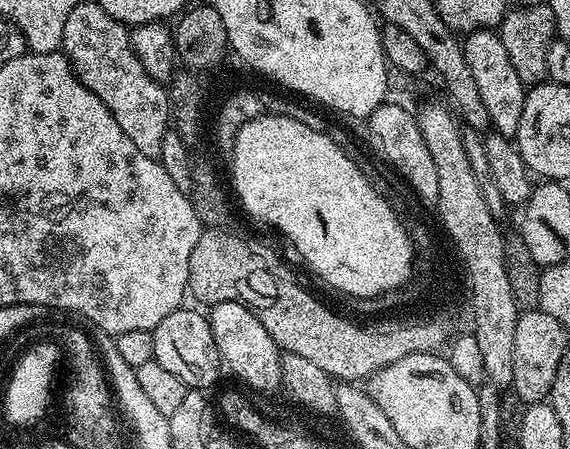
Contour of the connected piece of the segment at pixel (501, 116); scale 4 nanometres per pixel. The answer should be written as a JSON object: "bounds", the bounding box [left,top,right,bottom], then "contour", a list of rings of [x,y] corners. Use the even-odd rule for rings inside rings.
{"bounds":[463,29,526,138],"contour":[[[475,29],[463,38],[464,58],[474,74],[474,84],[478,86],[478,95],[482,95],[482,103],[486,103],[486,111],[492,120],[491,128],[503,137],[515,138],[518,131],[518,119],[522,119],[524,94],[526,87],[522,79],[518,79],[518,71],[514,71],[514,63],[510,63],[510,54],[502,43],[499,32],[490,29]]]}

